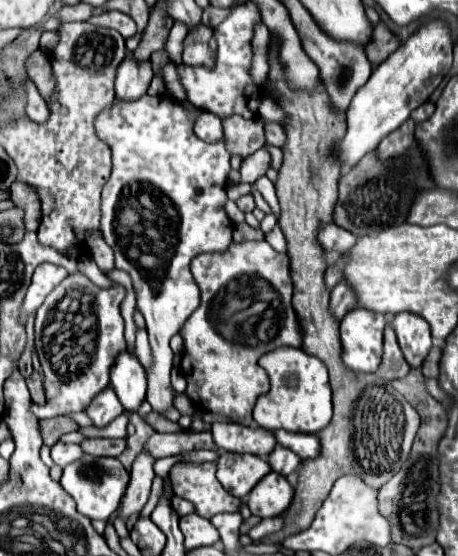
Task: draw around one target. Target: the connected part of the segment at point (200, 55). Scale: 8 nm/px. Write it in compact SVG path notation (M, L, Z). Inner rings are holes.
M192 41L190 45L184 47L184 63L192 67L208 67L214 69L214 51L208 47L208 43L202 41Z

